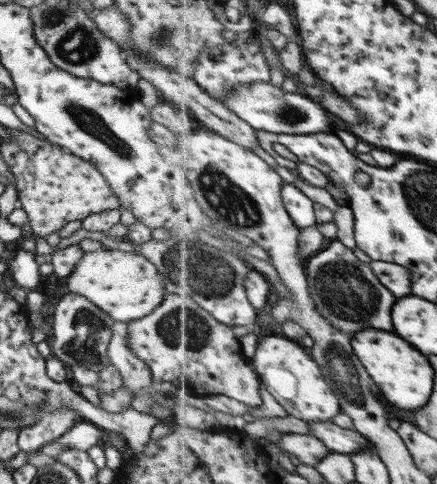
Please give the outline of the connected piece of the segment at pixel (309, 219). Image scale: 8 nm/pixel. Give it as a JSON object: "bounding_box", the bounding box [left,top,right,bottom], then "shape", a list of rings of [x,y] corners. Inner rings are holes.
{"bounding_box":[283,183,318,230],"shape":[[[286,183],[283,196],[288,211],[290,211],[296,224],[300,226],[300,229],[304,230],[307,227],[318,225],[316,209],[314,209],[316,202],[309,195],[306,195],[302,189],[299,189],[294,184]]]}

